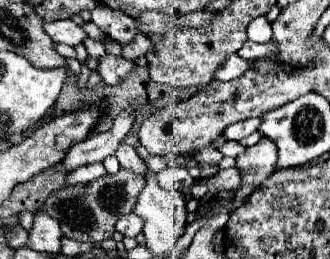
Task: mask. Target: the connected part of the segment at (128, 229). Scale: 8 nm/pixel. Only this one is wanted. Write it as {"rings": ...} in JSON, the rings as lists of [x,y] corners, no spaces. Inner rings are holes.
{"rings":[[[134,213],[122,215],[116,221],[116,231],[122,233],[124,237],[136,237],[138,233],[142,233],[142,227],[144,227],[144,221],[138,215],[134,215]]]}

